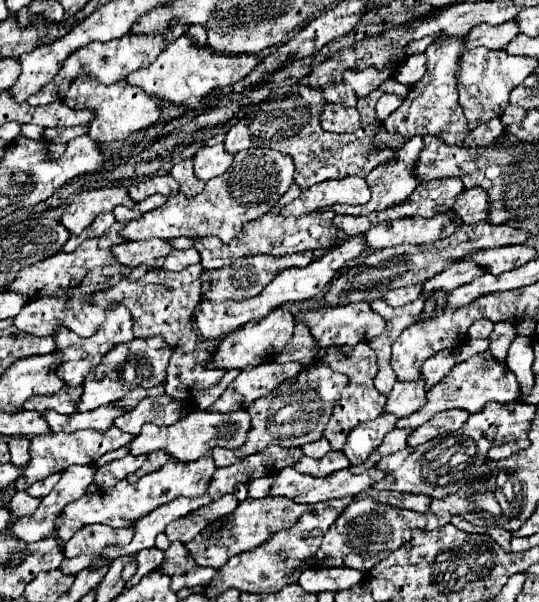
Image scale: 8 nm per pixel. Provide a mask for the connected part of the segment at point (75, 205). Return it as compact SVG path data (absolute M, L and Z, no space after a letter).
M108 187L92 189L74 197L74 201L62 213L62 225L70 235L80 235L100 213L112 211L118 205L134 207L134 201L128 197L126 187Z

